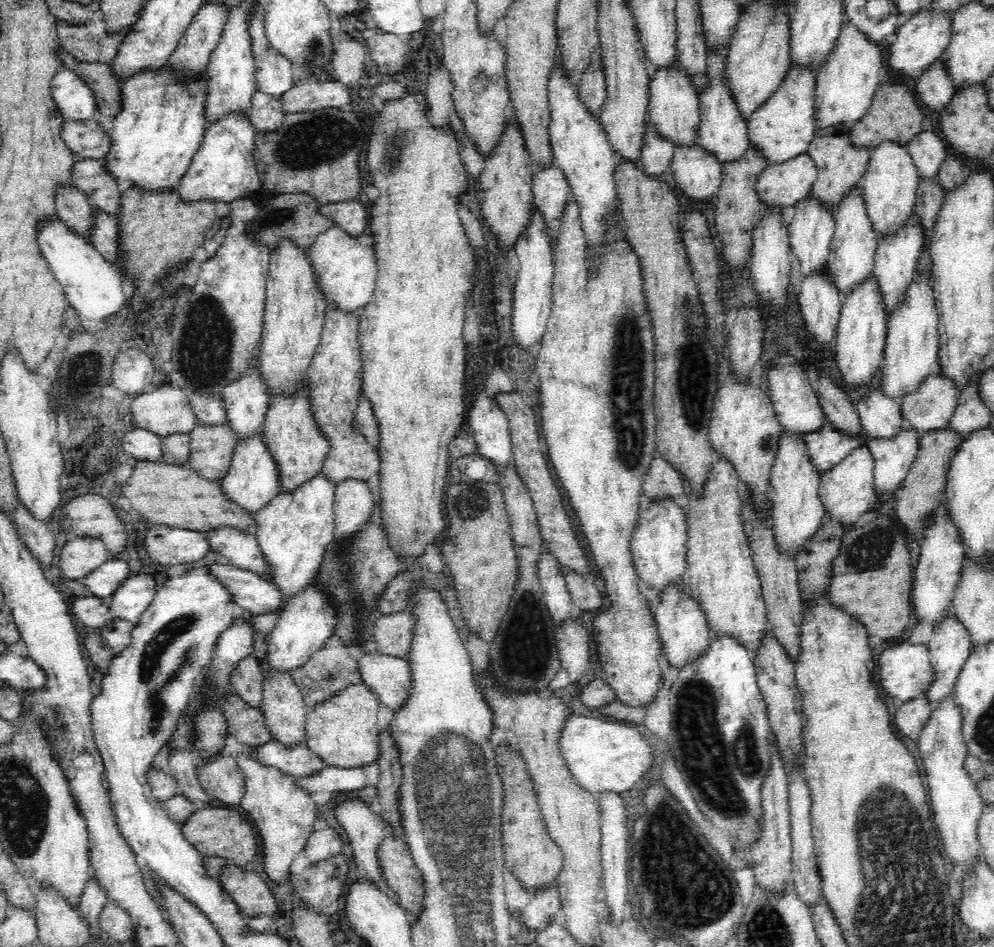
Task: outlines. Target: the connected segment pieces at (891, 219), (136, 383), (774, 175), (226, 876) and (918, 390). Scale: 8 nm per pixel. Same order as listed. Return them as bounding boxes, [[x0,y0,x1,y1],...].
[[858,139,919,239],[110,347,154,396],[756,151,818,210],[218,862,278,917],[902,369,957,434]]

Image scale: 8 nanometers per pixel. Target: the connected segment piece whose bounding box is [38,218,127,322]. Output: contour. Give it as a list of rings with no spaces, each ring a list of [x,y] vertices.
[[[60,218],[39,225],[39,246],[49,268],[59,281],[81,320],[105,322],[124,308],[127,298],[122,291],[124,277],[115,264],[108,262],[92,245],[68,231]]]

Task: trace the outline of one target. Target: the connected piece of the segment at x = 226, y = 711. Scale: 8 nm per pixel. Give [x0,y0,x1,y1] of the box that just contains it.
[221,693,272,747]

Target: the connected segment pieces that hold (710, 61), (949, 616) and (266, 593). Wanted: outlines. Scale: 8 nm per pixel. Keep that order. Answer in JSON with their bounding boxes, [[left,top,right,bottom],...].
[[697,47,749,161],[925,611,973,707],[208,564,284,615]]

